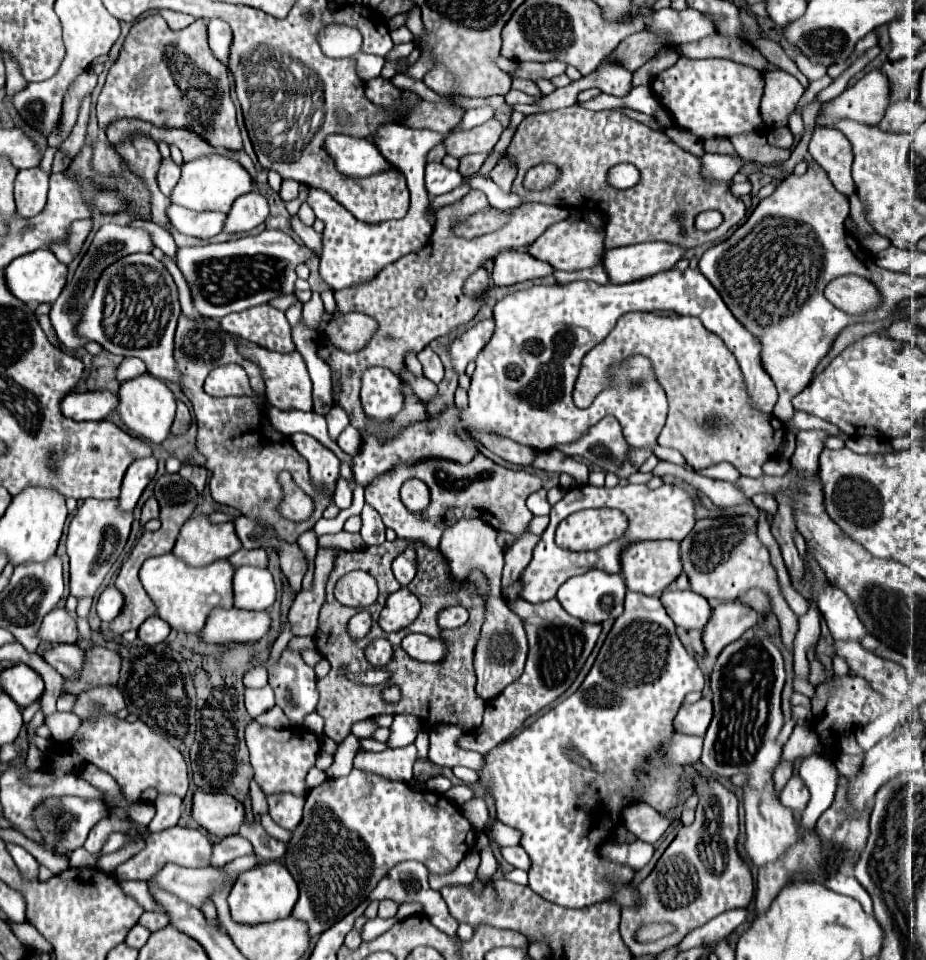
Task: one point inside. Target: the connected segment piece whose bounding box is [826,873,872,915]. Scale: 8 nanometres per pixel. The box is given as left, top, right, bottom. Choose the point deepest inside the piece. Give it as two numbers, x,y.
846,884

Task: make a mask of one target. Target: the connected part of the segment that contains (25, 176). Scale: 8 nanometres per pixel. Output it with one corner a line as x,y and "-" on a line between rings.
42,167
24,169
14,181
14,199
22,217
34,217
46,205
48,173

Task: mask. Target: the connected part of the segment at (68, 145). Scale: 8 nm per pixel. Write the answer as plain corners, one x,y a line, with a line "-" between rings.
86,95
86,97
80,101
80,111
78,111
76,125
74,125
70,137
67,137
66,141
64,141
60,147
70,159
75,159
80,153
80,149
84,147
84,141
86,141
86,127
88,127
88,119
90,119
90,105
92,105
90,95

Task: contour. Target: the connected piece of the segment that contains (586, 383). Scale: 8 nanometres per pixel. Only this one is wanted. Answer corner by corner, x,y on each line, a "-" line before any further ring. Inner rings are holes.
644,311
622,315
608,337
584,357
574,387
576,407
588,407
606,387
610,365
632,355
648,355
652,359
654,373
668,397
668,419
658,437
658,445
678,449
694,471
726,461
732,463
740,475
764,475
762,463
776,457
786,429
772,415
750,407
734,355
718,335
704,329
698,317
664,317
-
708,417
720,419
720,427
708,427

